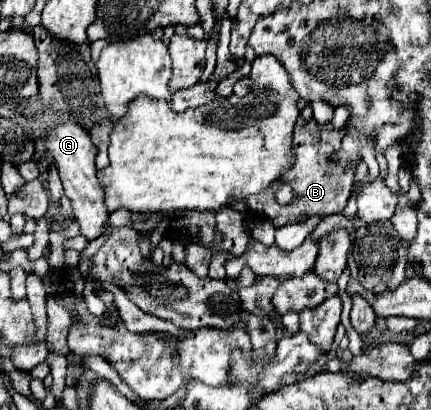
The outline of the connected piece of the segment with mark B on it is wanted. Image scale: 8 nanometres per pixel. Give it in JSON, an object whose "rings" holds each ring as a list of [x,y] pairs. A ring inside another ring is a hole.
{"rings":[[[299,116],[295,132],[293,132],[293,152],[295,152],[295,164],[291,170],[291,188],[295,192],[295,200],[287,206],[281,206],[275,202],[275,188],[267,190],[267,208],[259,208],[259,214],[267,216],[277,228],[285,226],[285,224],[293,224],[299,222],[299,216],[305,212],[307,216],[329,216],[329,214],[337,214],[347,206],[347,200],[351,196],[353,184],[355,184],[355,168],[341,168],[335,166],[335,159],[339,146],[341,146],[341,138],[345,134],[343,130],[331,130],[327,126],[319,126],[317,124],[317,134],[315,134],[315,120],[309,118],[305,120],[303,116]]]}

